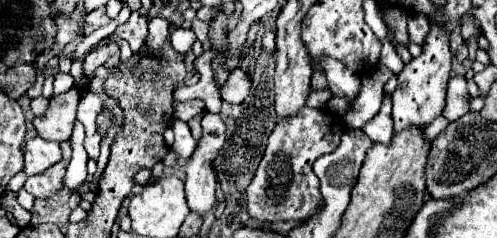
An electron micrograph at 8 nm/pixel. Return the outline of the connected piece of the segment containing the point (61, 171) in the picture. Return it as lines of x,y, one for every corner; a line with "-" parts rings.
64,141
64,143
60,143
60,147
62,147
62,161
58,161
44,173
38,173
38,175
32,175
26,179
24,189
28,193
32,193
34,197
50,199
58,191
64,189
64,175
66,175
68,163
72,159
72,141

